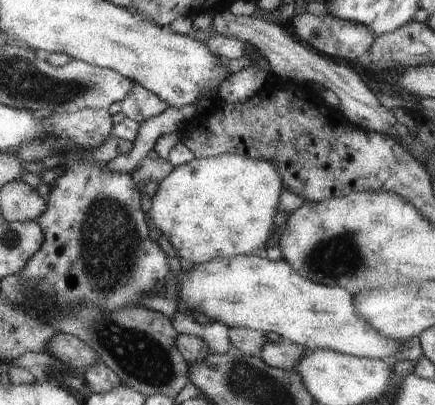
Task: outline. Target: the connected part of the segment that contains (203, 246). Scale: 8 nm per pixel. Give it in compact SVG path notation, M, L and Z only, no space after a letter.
M232 153L193 158L158 182L147 215L177 249L178 256L201 265L215 258L257 253L273 231L281 189L279 167L271 161Z

